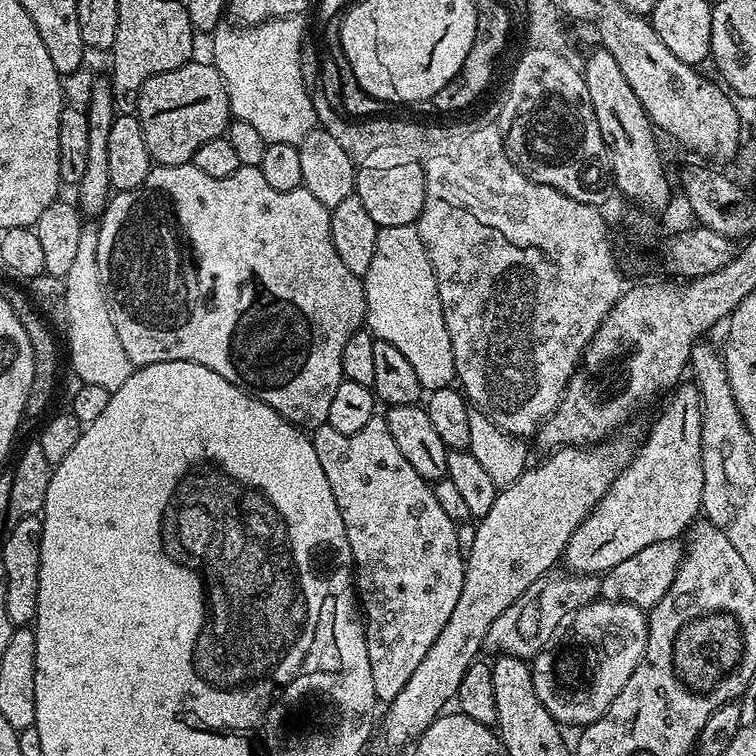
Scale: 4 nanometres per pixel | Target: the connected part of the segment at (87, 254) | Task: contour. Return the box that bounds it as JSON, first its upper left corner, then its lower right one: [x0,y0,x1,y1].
[64,226,134,390]

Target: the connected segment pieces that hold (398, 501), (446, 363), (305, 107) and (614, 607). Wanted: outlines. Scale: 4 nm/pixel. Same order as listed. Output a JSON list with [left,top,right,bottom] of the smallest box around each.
[[310,415,466,702],[362,224,456,393],[211,18,317,145],[530,598,648,726]]

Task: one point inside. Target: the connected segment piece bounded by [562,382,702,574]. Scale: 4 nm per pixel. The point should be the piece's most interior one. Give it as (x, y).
(655, 498)

